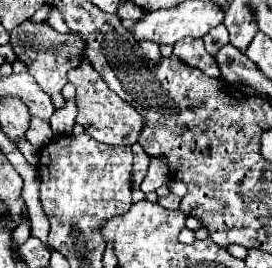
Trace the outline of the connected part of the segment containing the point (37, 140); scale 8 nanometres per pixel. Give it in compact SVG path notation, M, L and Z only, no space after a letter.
M32 117L30 119L30 129L28 129L28 141L36 147L36 149L40 149L42 145L46 145L48 143L48 139L50 139L50 123L48 121L42 121L42 119L36 119L36 117Z

